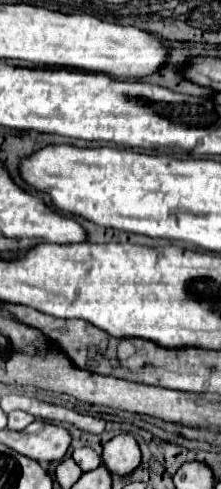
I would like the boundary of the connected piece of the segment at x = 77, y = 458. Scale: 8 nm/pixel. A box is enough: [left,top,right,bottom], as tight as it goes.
[73,447,101,471]

